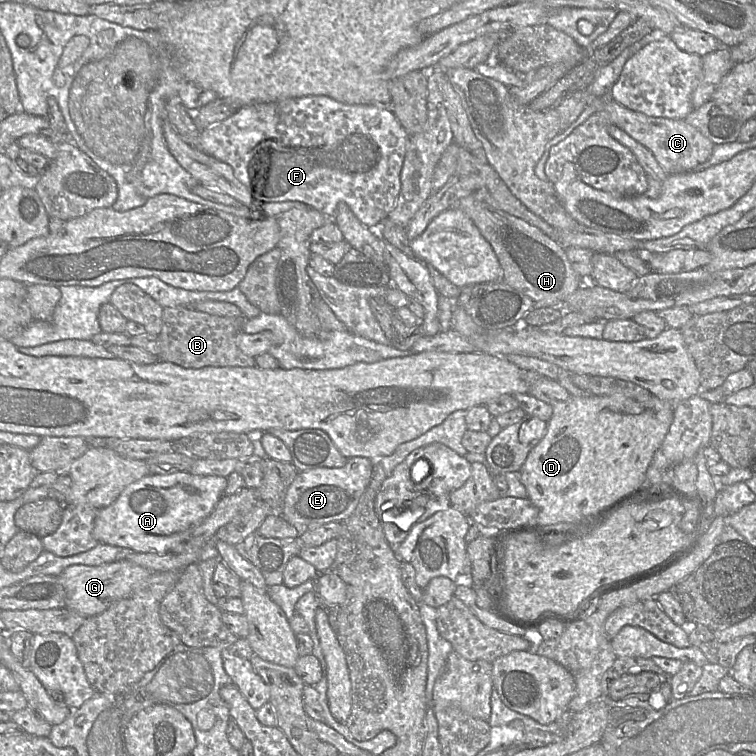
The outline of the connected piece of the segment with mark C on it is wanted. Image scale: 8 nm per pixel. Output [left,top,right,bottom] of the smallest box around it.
[586,92,714,175]

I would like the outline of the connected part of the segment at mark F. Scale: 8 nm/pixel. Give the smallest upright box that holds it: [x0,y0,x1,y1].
[198,96,410,229]

